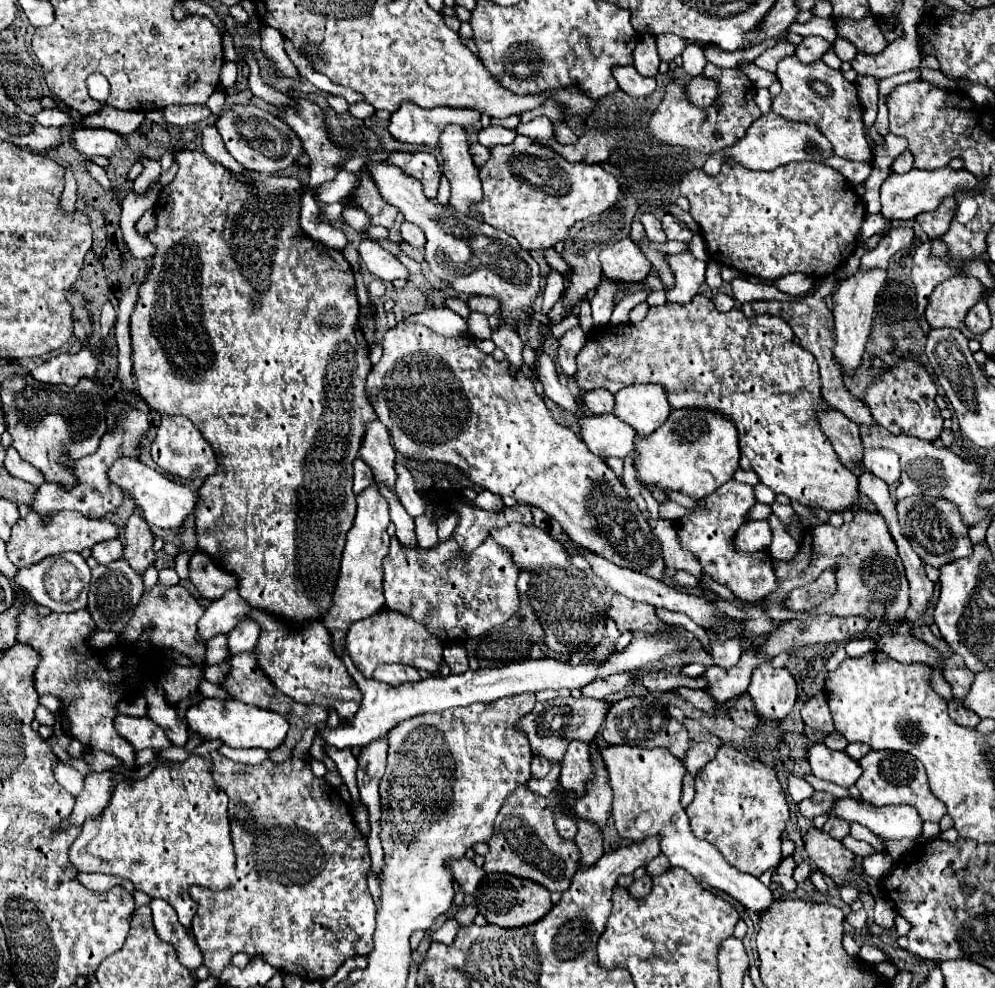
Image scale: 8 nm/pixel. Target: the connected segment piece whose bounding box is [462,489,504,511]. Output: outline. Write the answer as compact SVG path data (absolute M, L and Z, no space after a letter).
M486 489L484 491L480 491L478 493L478 497L473 501L467 501L462 499L464 503L470 503L471 505L476 505L476 507L480 507L480 509L490 509L490 511L500 511L502 507L504 507L504 503L502 503L502 499L498 499L498 495L494 495L494 493L488 493Z

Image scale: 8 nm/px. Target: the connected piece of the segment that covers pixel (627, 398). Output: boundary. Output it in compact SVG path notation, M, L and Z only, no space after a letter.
M630 385L620 389L616 395L612 413L636 429L638 437L656 431L670 415L672 407L660 385Z

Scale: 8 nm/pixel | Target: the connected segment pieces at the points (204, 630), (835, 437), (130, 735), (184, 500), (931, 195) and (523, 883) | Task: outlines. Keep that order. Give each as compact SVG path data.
M230 589L218 601L212 601L210 607L198 621L198 637L200 641L210 641L214 635L230 633L234 625L244 621L250 611L248 603L238 595L238 589Z
M828 407L826 411L818 413L820 417L820 427L830 439L834 451L838 453L840 461L856 475L860 477L862 469L862 457L864 457L864 447L858 435L858 425L850 421L844 413Z
M118 715L116 731L134 747L134 751L142 749L168 749L172 743L164 737L164 731L150 719L150 717L132 717L132 715Z
M130 457L116 459L112 463L112 467L108 469L108 481L112 481L126 495L130 495L134 501L134 507L138 511L142 511L148 525L156 527L156 529L180 529L184 525L186 517L190 517L196 507L194 491L190 491L182 483L166 479L164 475L160 475L160 471L140 463L138 459L130 459Z
M950 167L942 169L910 169L904 175L890 175L880 187L882 215L888 221L910 221L924 211L934 211L944 197L952 197L958 189L976 187L978 179L972 177L966 169L954 171Z
M486 873L486 877L480 881L474 897L476 897L478 913L482 913L488 919L488 923L494 923L494 925L506 927L506 929L536 923L552 909L550 891L546 887L538 885L532 879L522 879L522 877L506 875L506 873Z

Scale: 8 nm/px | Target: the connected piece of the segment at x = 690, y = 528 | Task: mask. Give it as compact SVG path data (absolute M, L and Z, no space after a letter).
M732 479L724 483L720 489L716 489L712 495L702 499L694 507L694 513L690 517L682 517L676 523L678 539L682 547L700 559L702 569L716 583L726 585L740 601L746 601L746 603L758 603L776 589L776 575L772 569L770 555L766 551L740 553L734 549L734 543L732 543L734 533L746 521L746 515L754 503L756 499L754 499L752 487Z

